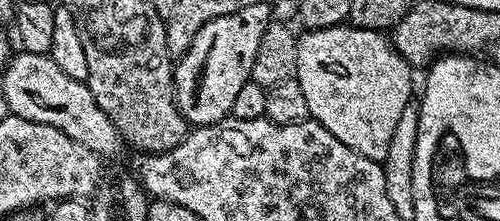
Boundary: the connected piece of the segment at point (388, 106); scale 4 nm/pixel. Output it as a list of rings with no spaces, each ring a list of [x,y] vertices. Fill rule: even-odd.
[[[349,25],[307,30],[298,40],[296,53],[296,78],[304,89],[308,101],[308,116],[313,122],[324,125],[336,141],[342,141],[356,153],[381,163],[392,145],[392,133],[400,122],[400,113],[411,106],[410,94],[415,94],[416,83],[410,80],[412,68],[395,49],[393,42],[381,31],[369,31]]]

